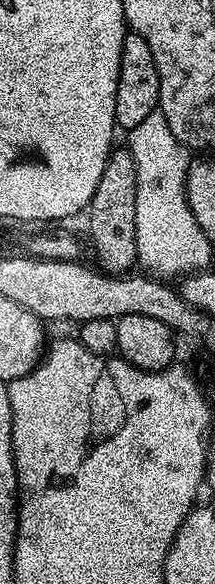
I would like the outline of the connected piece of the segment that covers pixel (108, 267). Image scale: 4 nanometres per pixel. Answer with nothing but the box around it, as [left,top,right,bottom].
[88,148,140,275]

